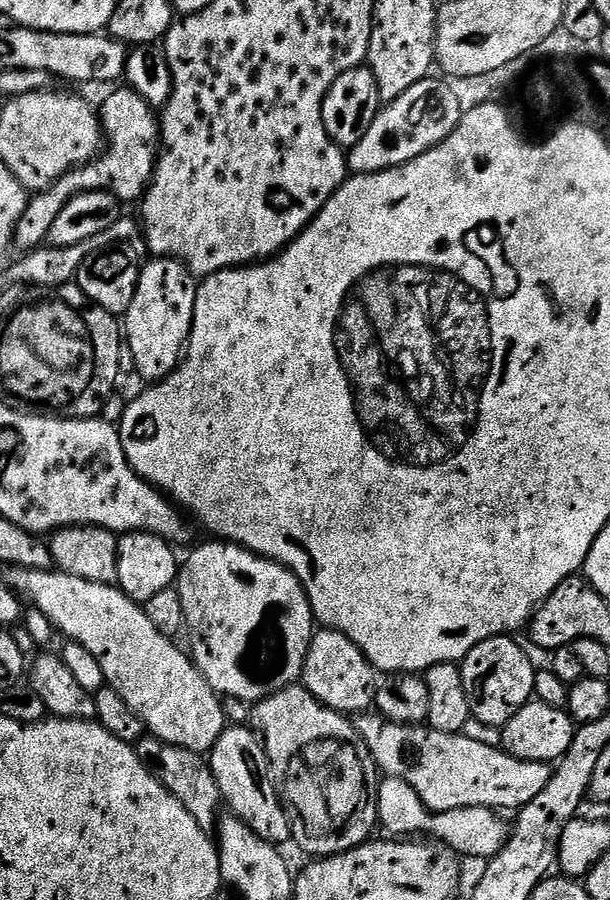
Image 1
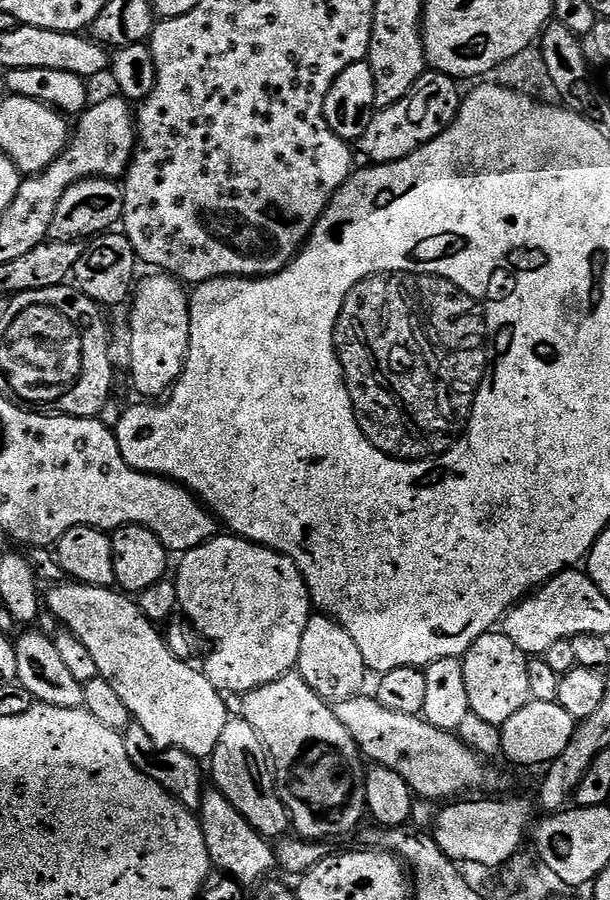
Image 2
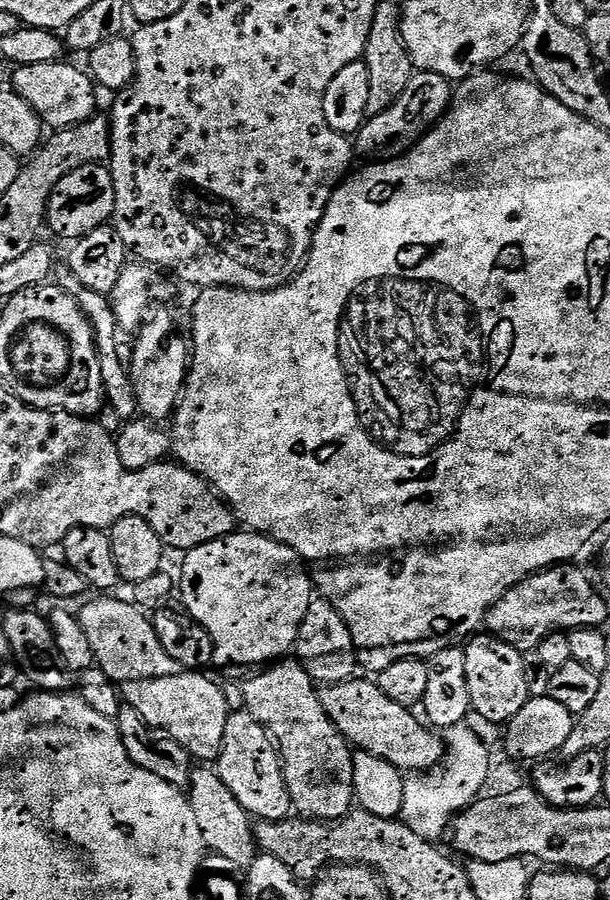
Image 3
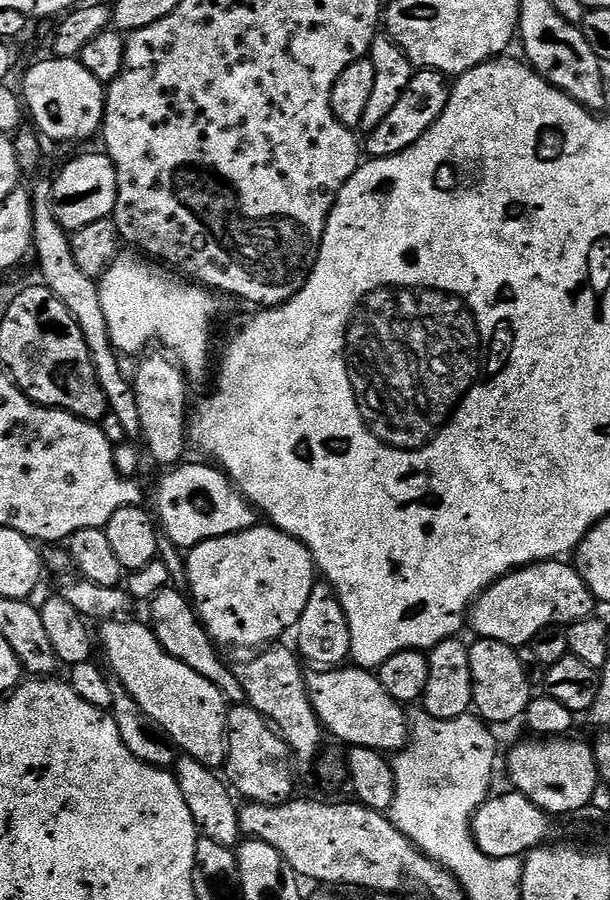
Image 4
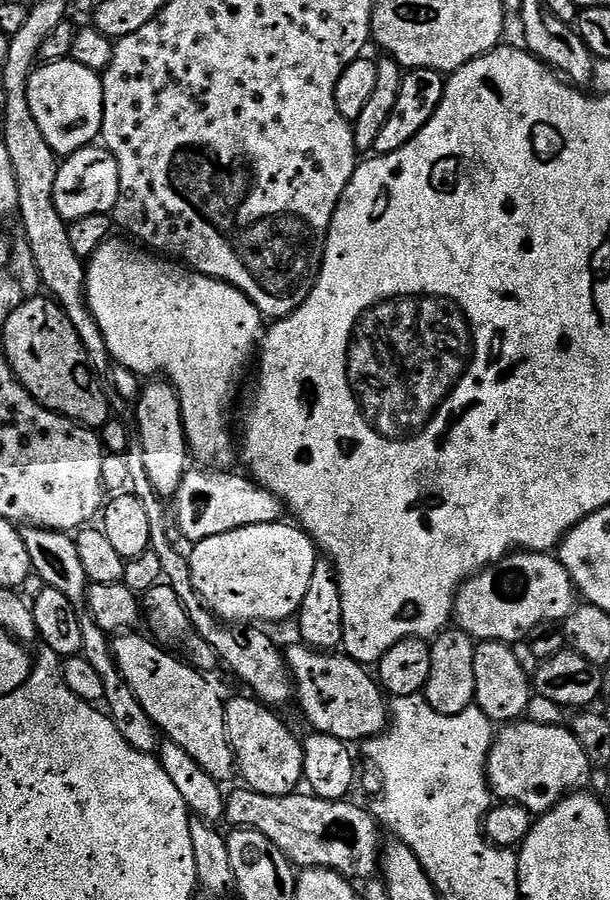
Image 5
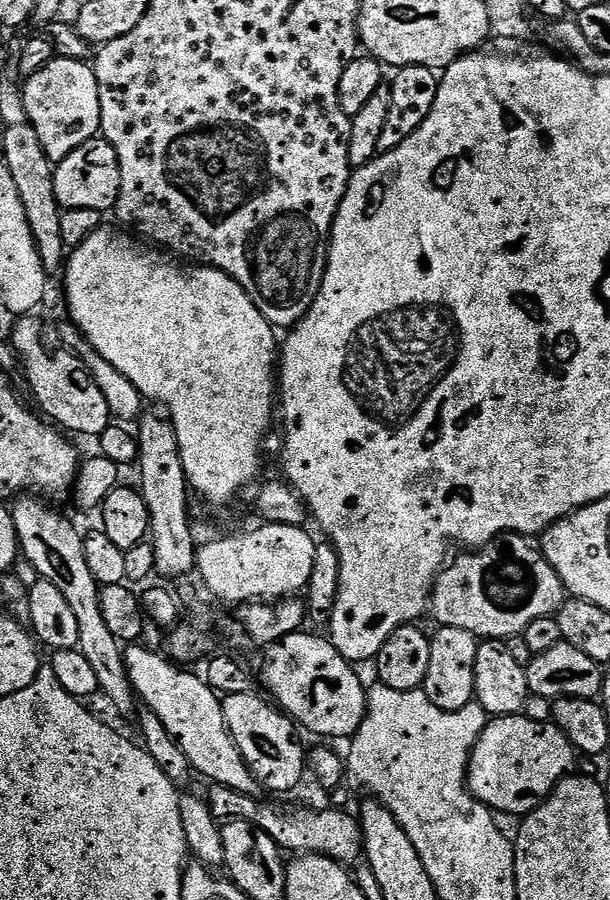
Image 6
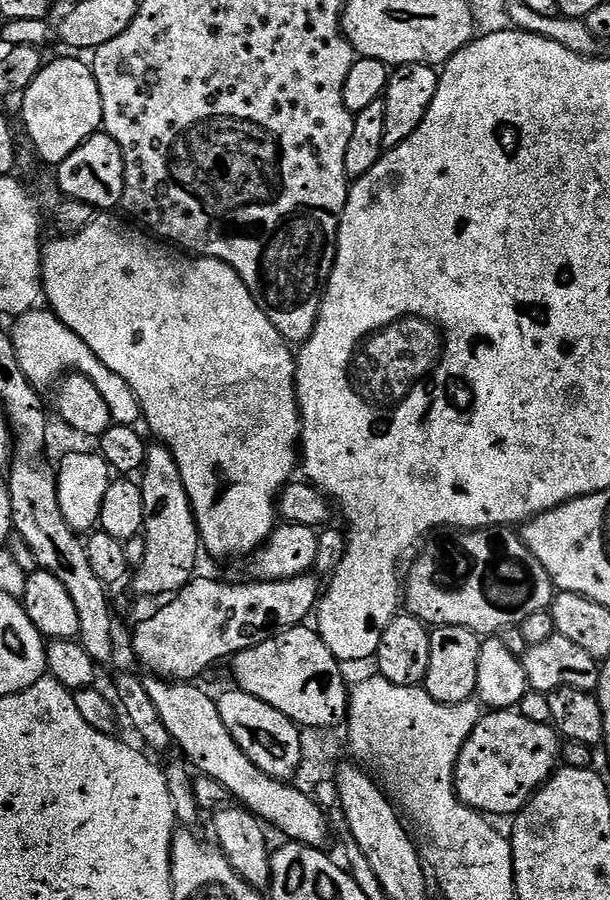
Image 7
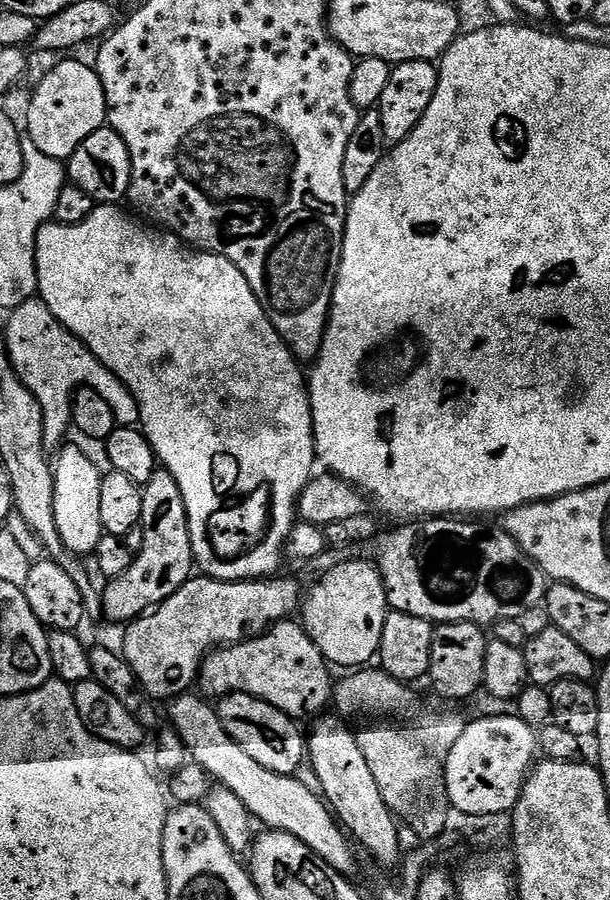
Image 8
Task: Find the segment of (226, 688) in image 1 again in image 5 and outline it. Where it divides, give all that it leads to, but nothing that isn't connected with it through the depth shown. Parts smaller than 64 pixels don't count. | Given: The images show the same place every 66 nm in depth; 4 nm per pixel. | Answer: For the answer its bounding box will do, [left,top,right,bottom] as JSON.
[188,523,318,626]

